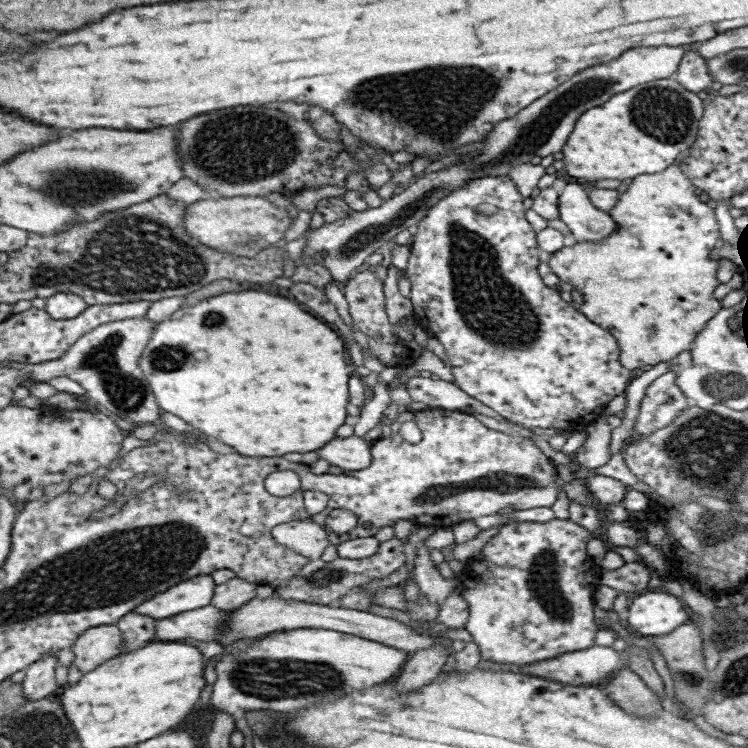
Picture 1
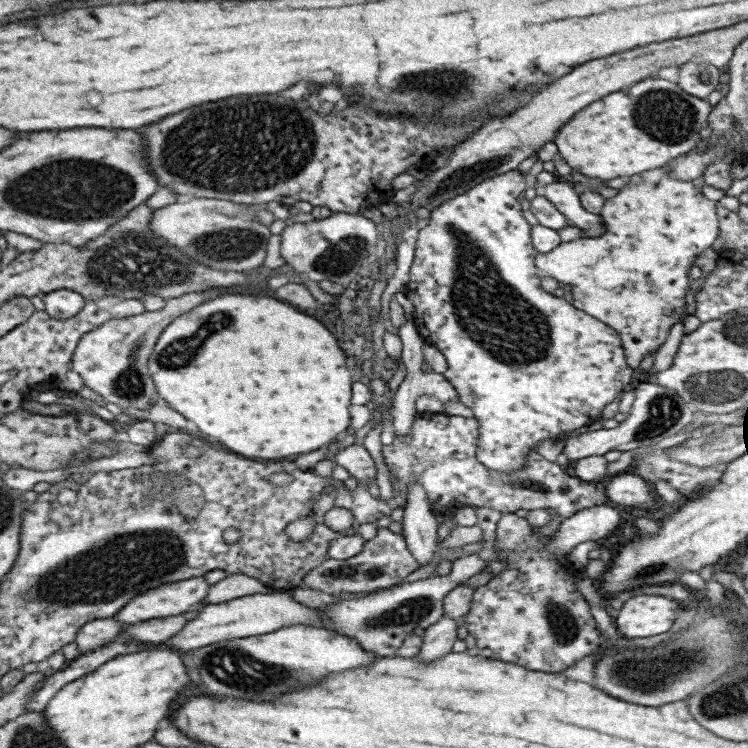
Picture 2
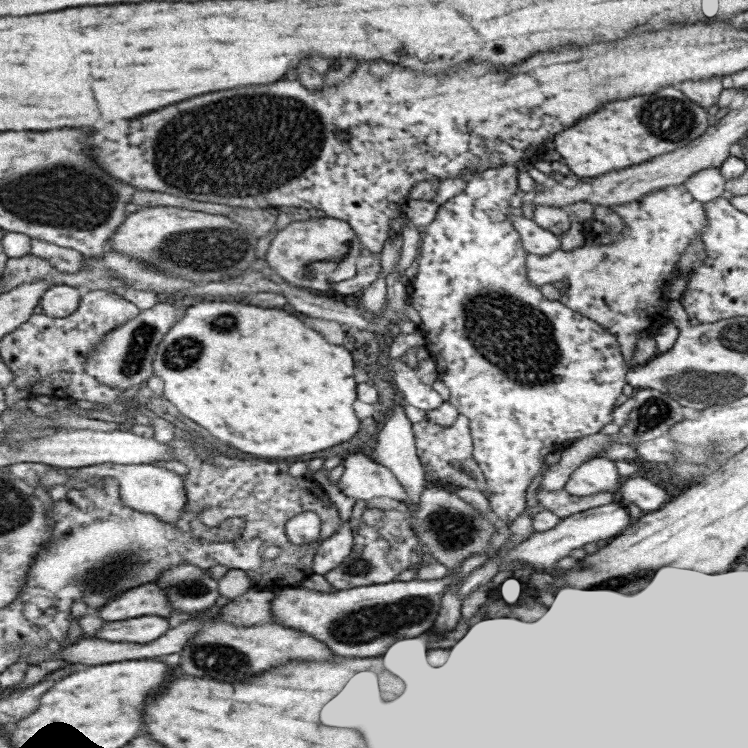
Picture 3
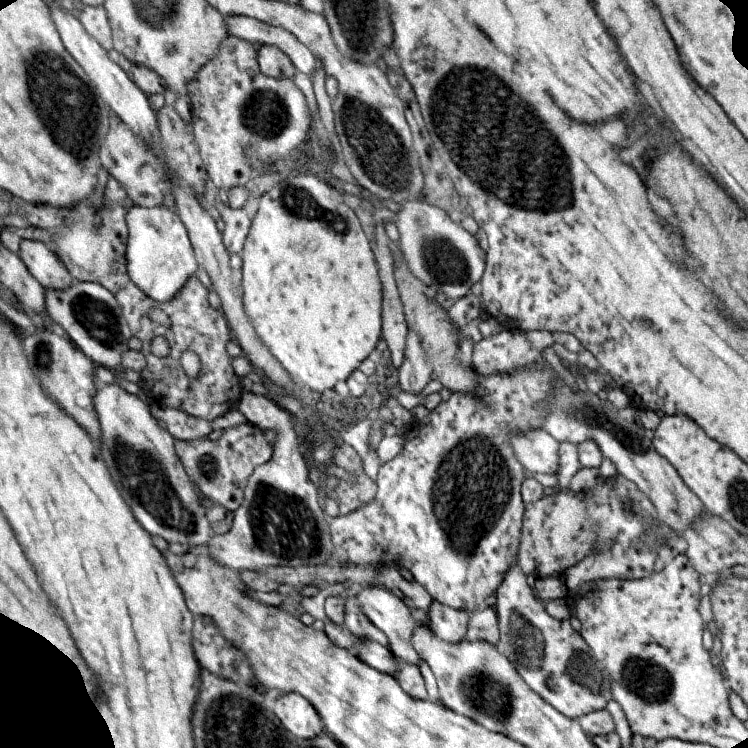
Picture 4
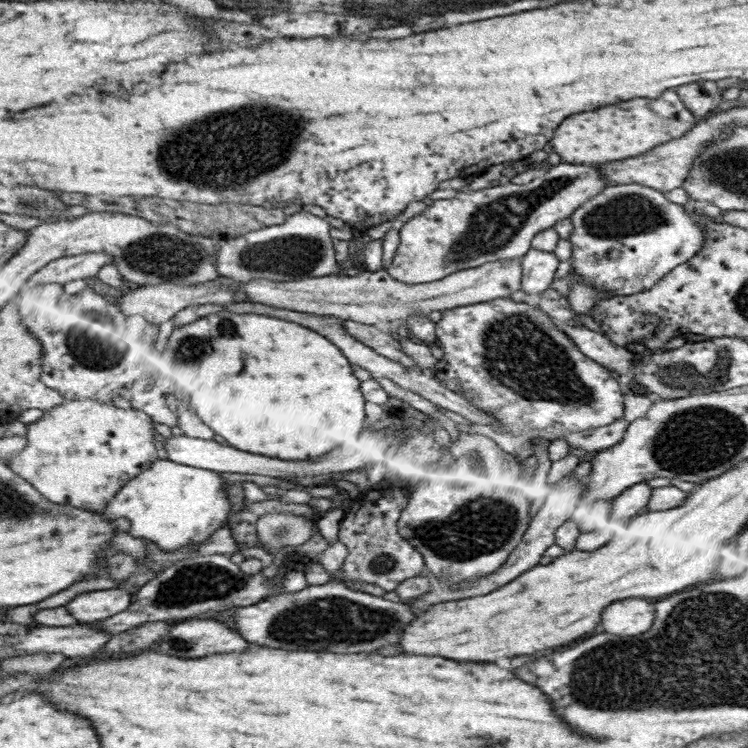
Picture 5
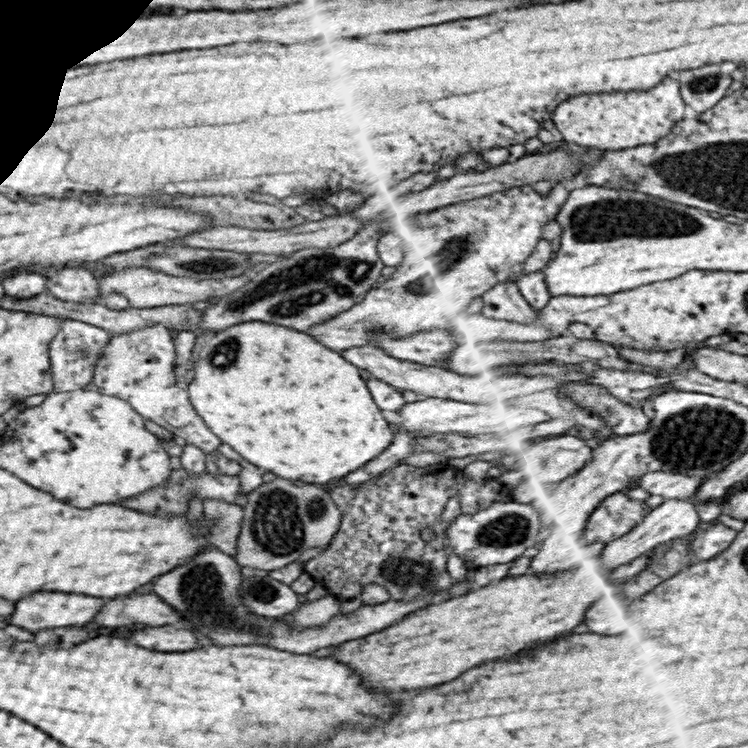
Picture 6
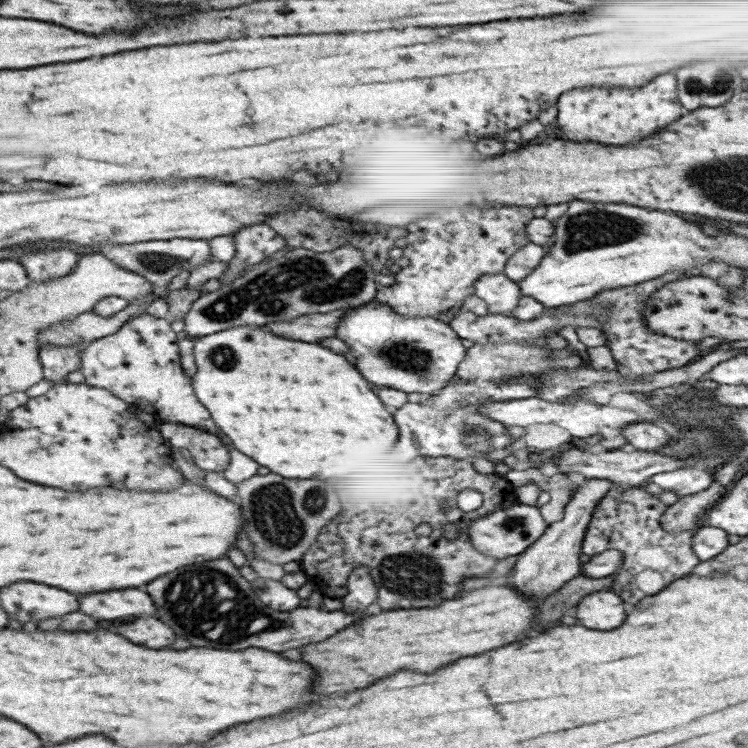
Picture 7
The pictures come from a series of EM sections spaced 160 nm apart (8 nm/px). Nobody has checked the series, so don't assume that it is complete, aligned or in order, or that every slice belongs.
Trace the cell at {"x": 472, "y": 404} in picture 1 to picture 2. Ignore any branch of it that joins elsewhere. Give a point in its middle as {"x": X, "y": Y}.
{"x": 415, "y": 384}

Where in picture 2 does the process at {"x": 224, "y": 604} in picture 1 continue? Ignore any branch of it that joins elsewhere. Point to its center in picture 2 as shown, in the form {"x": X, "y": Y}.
{"x": 232, "y": 586}

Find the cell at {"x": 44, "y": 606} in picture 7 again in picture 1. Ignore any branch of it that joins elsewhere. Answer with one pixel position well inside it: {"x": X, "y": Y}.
{"x": 193, "y": 594}

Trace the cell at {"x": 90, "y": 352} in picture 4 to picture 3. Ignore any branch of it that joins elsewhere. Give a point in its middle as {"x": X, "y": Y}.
{"x": 189, "y": 588}

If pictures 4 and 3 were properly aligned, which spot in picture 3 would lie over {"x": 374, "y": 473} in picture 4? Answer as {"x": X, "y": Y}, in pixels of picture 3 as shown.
{"x": 459, "y": 425}

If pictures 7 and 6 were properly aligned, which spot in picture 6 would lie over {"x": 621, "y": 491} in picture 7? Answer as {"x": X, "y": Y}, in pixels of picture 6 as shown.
{"x": 619, "y": 487}

